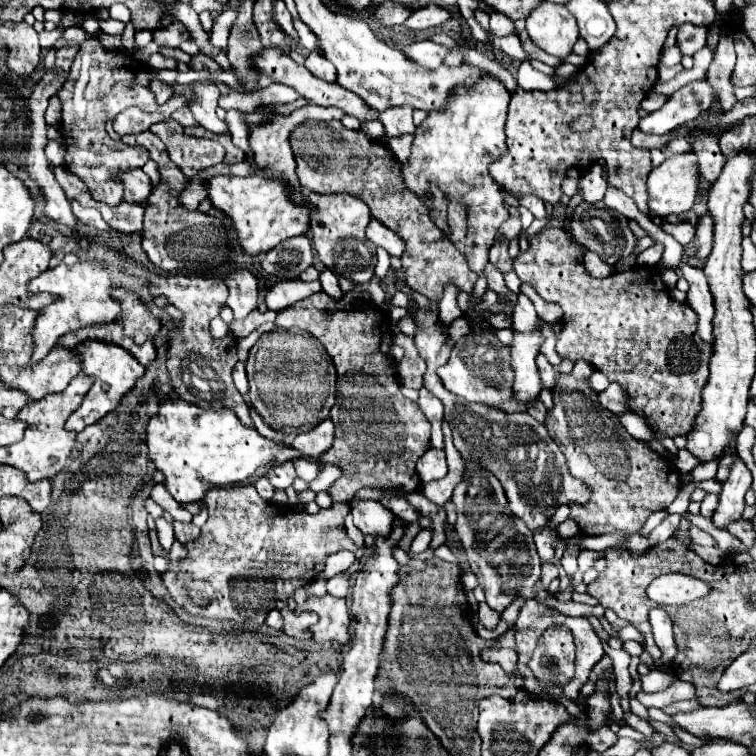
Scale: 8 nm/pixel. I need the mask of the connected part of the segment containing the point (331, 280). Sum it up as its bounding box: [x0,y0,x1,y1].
[320,269,344,303]

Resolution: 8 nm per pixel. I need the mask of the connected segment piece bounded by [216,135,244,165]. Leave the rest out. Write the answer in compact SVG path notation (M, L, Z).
M216 135L216 139L224 139L224 147L226 147L226 159L224 159L224 163L232 165L232 163L244 161L244 151L238 149L238 147L232 143L230 135Z

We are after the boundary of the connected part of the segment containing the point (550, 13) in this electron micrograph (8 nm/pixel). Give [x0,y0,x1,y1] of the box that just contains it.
[526,1,578,59]

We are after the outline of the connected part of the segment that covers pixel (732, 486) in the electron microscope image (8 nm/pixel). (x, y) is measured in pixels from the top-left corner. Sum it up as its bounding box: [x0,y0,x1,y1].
[712,457,752,529]

